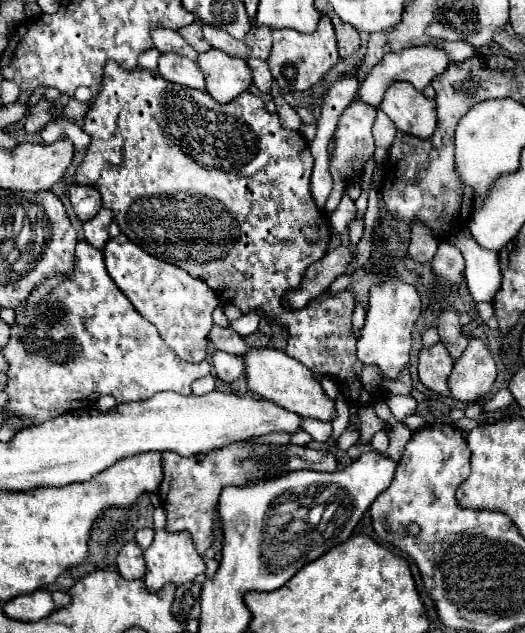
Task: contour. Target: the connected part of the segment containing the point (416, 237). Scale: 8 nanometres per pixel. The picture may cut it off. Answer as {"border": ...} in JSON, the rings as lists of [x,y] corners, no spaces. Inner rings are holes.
{"border":[[[414,220],[410,224],[408,256],[414,262],[430,262],[434,258],[436,248],[438,248],[438,240],[432,236],[432,230],[426,224],[422,224],[420,220]]]}

